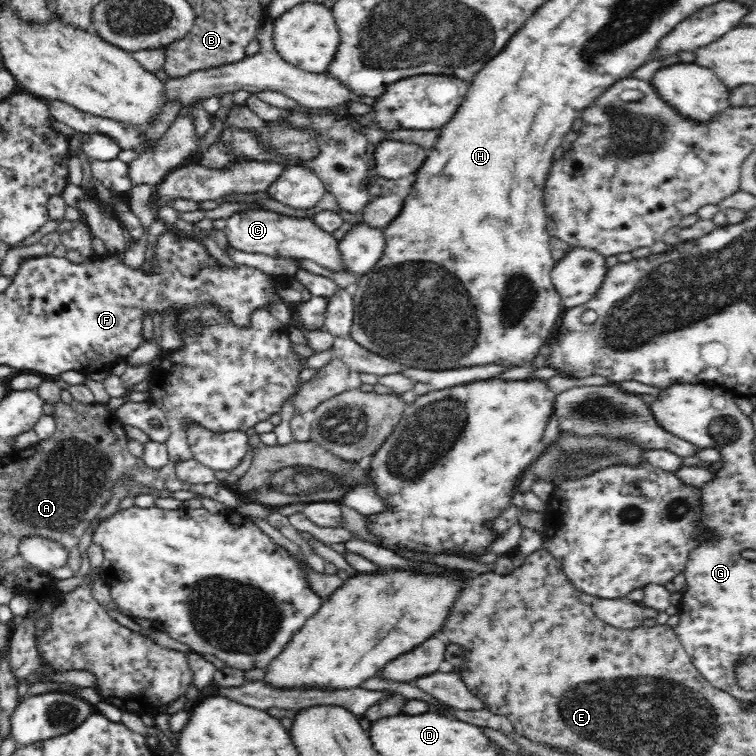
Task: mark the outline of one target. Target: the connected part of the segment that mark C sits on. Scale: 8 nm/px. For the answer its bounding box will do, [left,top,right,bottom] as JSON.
[224,209,353,274]

